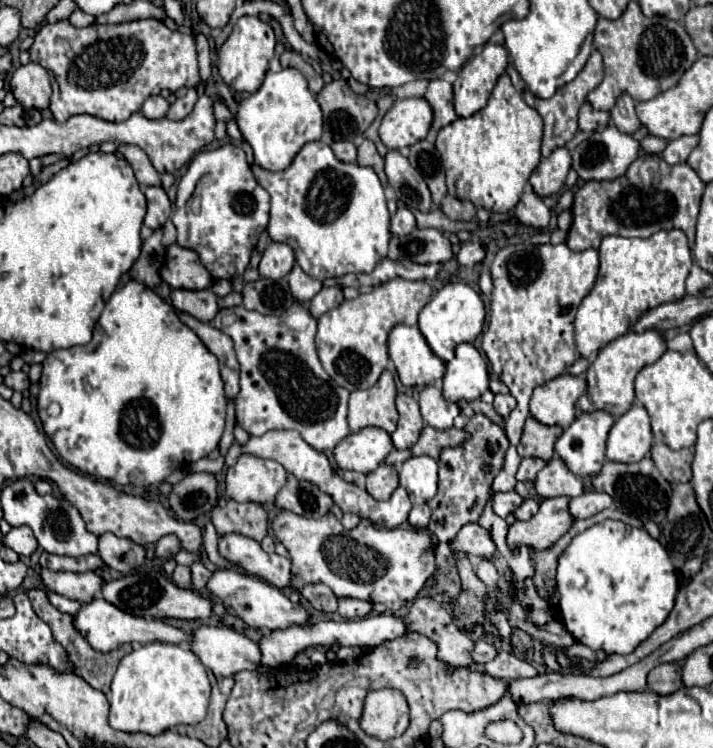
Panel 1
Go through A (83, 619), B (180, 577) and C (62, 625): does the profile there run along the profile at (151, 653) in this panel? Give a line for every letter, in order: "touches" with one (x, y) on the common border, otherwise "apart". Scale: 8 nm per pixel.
A: touches (161, 641)
B: apart
C: touches (115, 670)

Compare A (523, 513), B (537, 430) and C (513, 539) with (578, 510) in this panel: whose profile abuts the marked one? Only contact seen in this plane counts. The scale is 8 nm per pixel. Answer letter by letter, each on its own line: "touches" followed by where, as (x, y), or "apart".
A: apart
B: apart
C: touches (569, 511)

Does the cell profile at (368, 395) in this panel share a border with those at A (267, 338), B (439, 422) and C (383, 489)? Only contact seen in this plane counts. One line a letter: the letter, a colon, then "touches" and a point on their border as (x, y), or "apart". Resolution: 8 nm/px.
A: touches (347, 413)
B: apart
C: apart

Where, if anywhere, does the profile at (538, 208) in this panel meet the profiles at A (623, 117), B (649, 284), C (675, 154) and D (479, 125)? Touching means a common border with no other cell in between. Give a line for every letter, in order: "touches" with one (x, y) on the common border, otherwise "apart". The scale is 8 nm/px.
A: apart
B: apart
C: apart
D: touches (519, 199)

